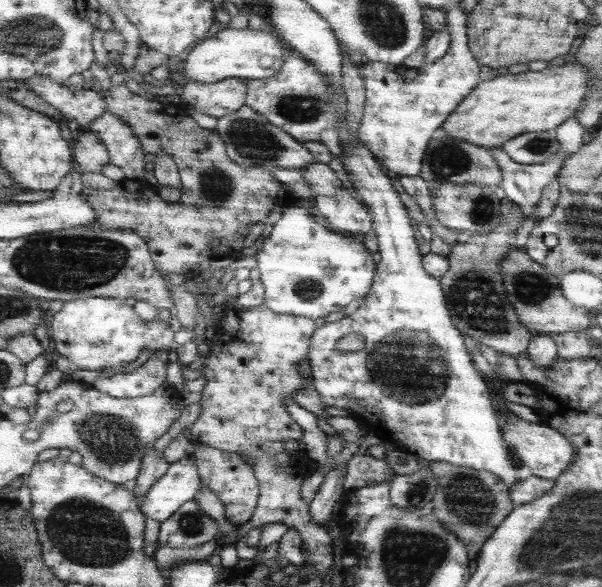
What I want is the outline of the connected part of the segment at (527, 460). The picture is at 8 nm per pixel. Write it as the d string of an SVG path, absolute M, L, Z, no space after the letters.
M513 414L508 417L497 418L497 422L499 423L499 429L501 429L501 437L507 443L507 447L517 461L517 465L527 468L531 476L553 481L572 464L575 449L573 449L571 442L567 441L565 435L557 429L539 422L527 422Z

